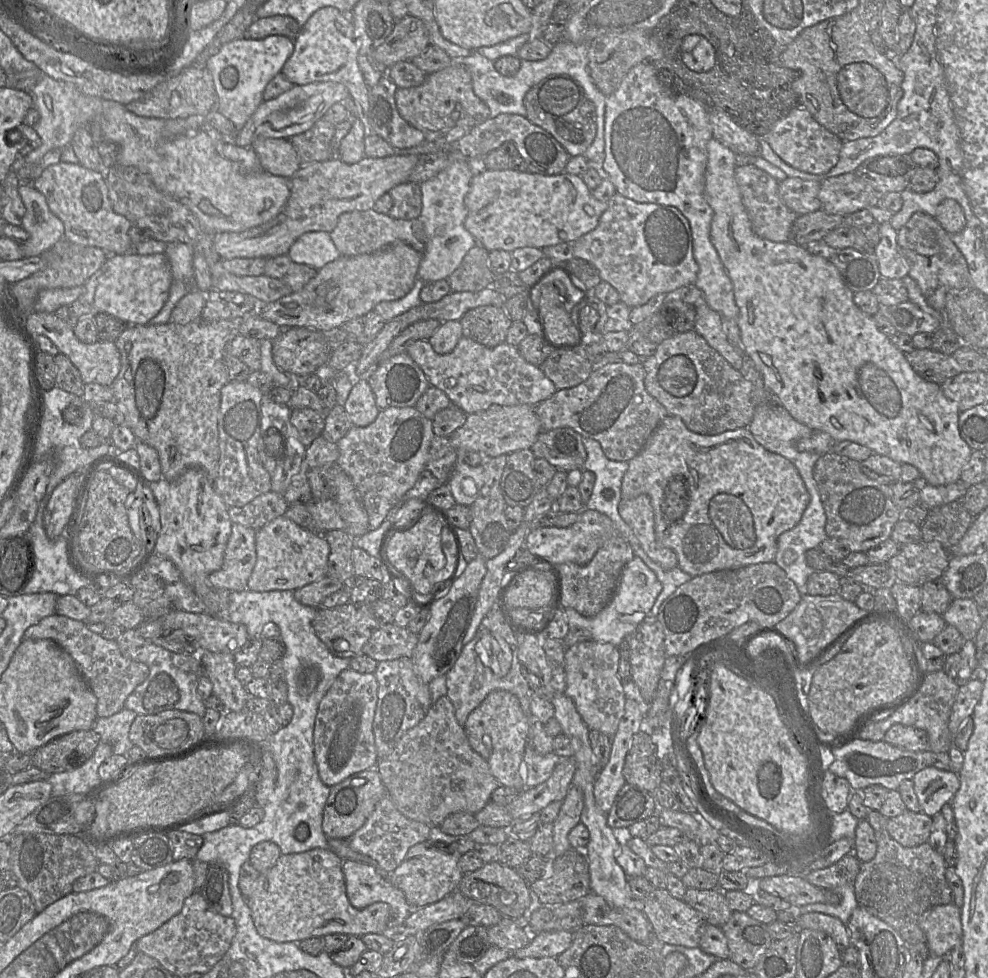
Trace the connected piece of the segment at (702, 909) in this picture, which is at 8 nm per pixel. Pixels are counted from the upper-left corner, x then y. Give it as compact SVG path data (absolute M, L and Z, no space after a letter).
M688 888L683 900L699 911L706 923L717 927L722 927L732 914L726 903L724 892L718 888L712 890Z

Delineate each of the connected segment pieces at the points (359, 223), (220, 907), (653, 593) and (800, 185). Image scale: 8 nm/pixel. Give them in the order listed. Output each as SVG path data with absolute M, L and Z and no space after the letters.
M352 211L340 215L336 227L329 233L341 256L369 254L383 249L394 242L404 242L420 253L426 249L428 237L419 218L395 219L389 214L367 211Z
M208 863L206 878L197 889L209 908L222 916L231 916L233 912L229 888L229 874L221 863Z
M634 556L623 568L615 594L603 610L593 617L586 617L573 608L565 608L565 618L569 627L587 629L591 633L591 639L618 646L649 616L662 588L656 574L641 558Z
M787 177L779 182L779 195L789 209L802 216L822 208L818 198L821 183Z

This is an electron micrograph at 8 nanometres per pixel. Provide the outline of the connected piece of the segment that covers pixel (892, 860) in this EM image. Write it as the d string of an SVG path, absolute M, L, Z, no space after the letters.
M869 810L866 820L875 832L877 851L873 859L861 862L860 871L854 880L857 904L893 927L907 945L915 945L920 956L925 960L930 954L926 937L920 929L918 921L930 907L953 903L953 893L945 878L947 863L943 854L936 852L928 842L913 847L905 847L894 840L887 830L888 818L882 815L879 810Z

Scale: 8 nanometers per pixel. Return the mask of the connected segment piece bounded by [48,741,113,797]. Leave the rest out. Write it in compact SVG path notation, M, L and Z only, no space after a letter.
M100 741L93 755L80 767L51 774L48 782L52 785L52 797L66 794L86 794L101 779L99 766L113 755L109 744Z

